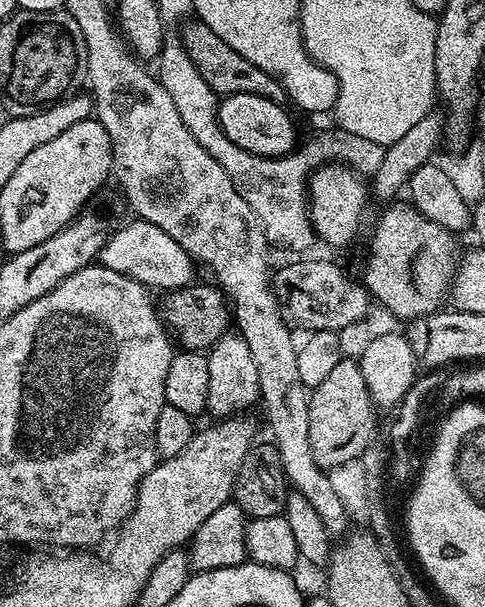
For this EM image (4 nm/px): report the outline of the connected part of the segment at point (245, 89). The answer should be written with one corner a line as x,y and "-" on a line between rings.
199,18
189,19
184,26
185,28
178,33
179,42
186,50
186,54
190,54
190,62
194,62
206,86
210,86
210,90
214,90
217,97
258,94
262,98
270,98
279,104
285,103
284,87
270,74
266,74
266,70
254,66
254,62
246,62
246,58
230,50
230,46
226,46
226,42
222,42
222,38
218,38
218,34
210,30
210,26
206,26

